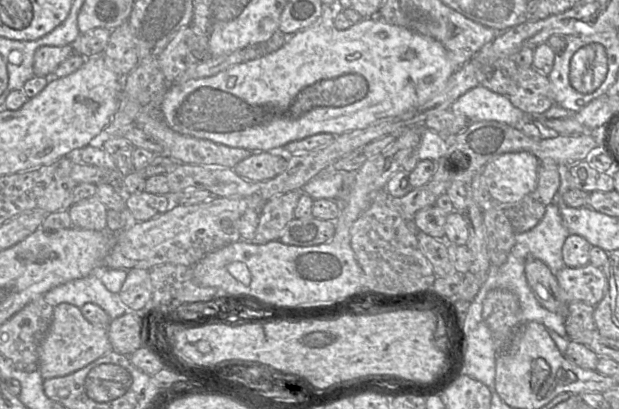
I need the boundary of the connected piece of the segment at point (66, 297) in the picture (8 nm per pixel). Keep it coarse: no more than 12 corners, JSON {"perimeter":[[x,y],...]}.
{"perimeter":[[95,274],[59,285],[43,296],[52,307],[86,303],[111,320],[135,312]]}

